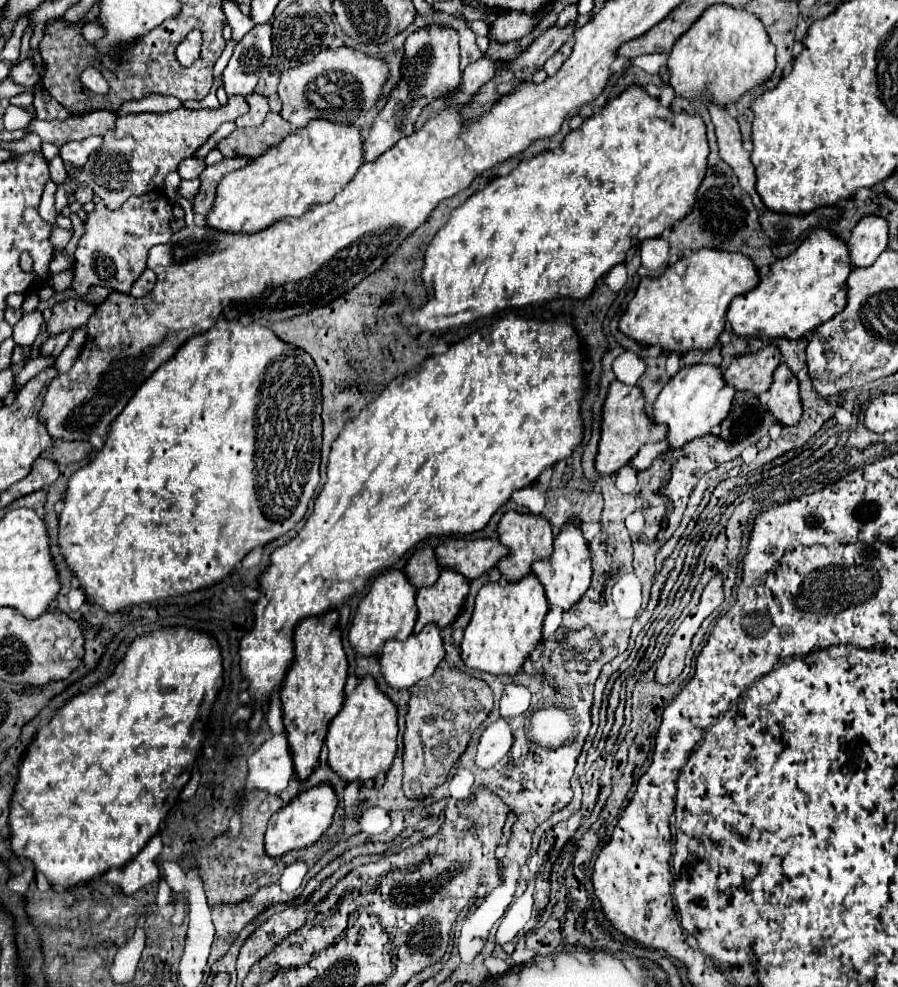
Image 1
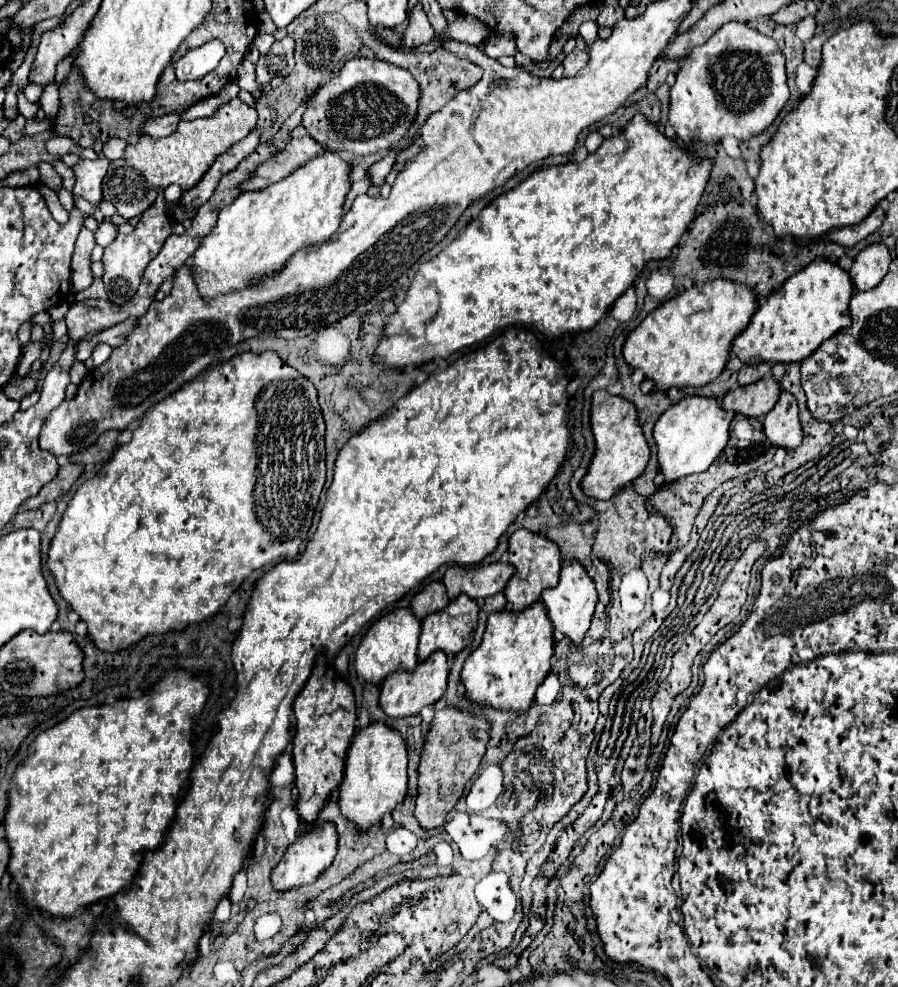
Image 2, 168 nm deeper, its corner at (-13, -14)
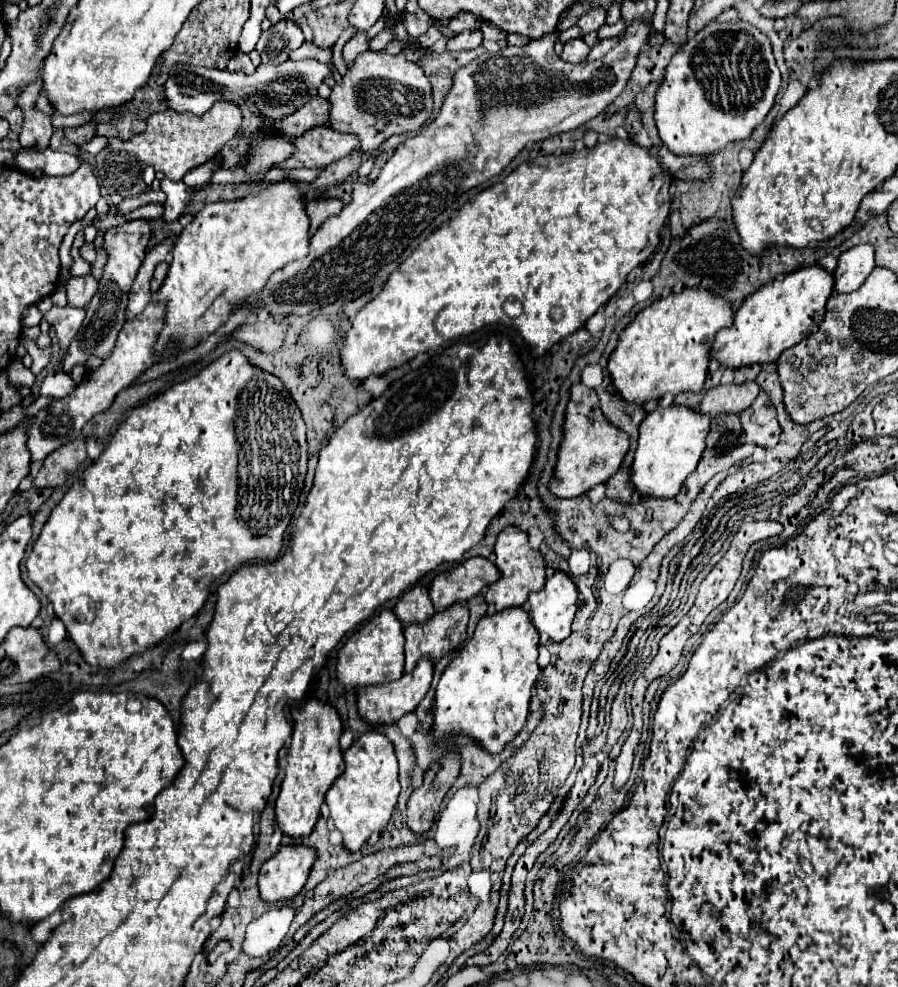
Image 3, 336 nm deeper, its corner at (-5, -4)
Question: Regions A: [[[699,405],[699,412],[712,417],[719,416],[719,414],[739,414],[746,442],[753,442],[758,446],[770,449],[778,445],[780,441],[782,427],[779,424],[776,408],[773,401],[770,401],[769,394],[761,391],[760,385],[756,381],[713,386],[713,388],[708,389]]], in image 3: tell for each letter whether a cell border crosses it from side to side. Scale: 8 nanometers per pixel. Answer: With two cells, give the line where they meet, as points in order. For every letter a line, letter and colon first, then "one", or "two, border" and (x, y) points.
A: two, border (761, 391), (753, 402), (739, 414)

